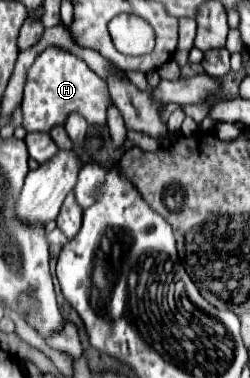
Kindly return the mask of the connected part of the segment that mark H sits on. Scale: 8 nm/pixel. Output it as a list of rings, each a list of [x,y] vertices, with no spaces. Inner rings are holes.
[[[46,48],[38,60],[28,70],[28,80],[24,86],[24,128],[28,132],[50,132],[52,126],[64,124],[70,112],[82,114],[90,128],[102,130],[106,126],[106,108],[110,104],[108,86],[102,78],[98,78],[84,60],[66,50]]]

